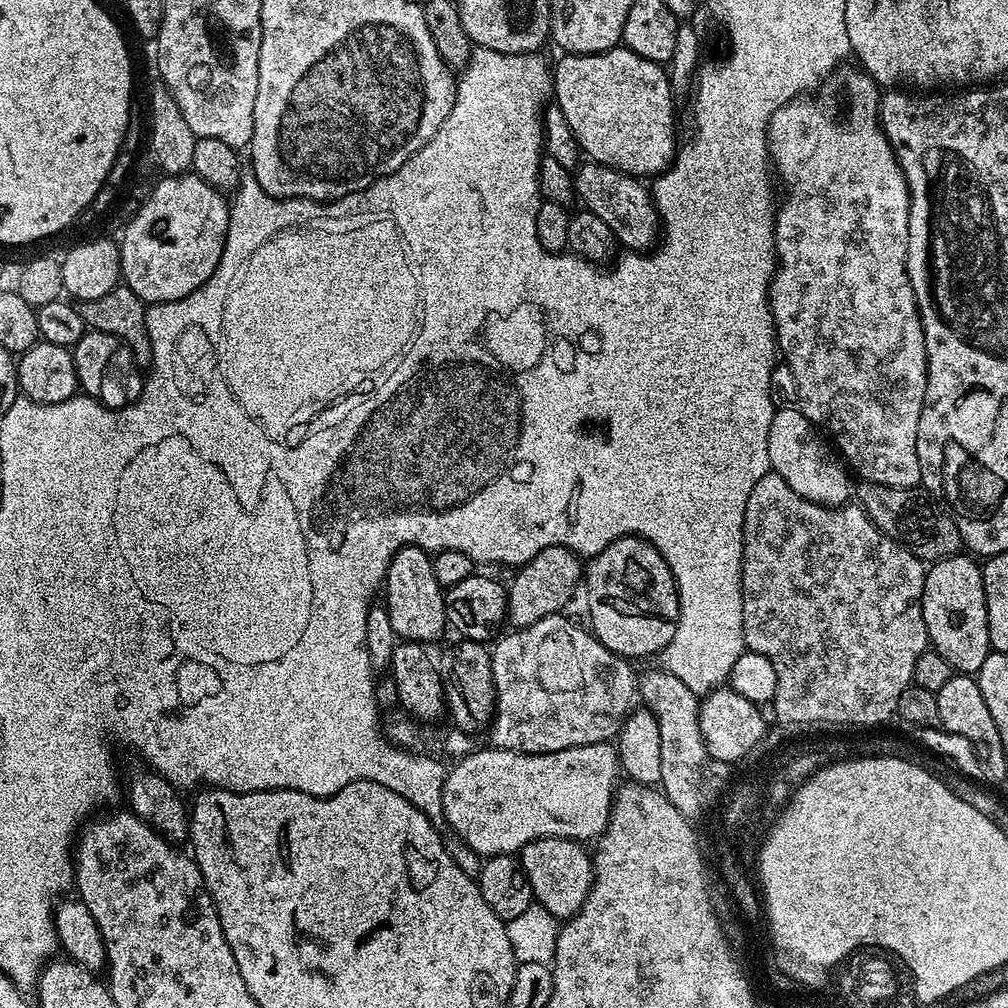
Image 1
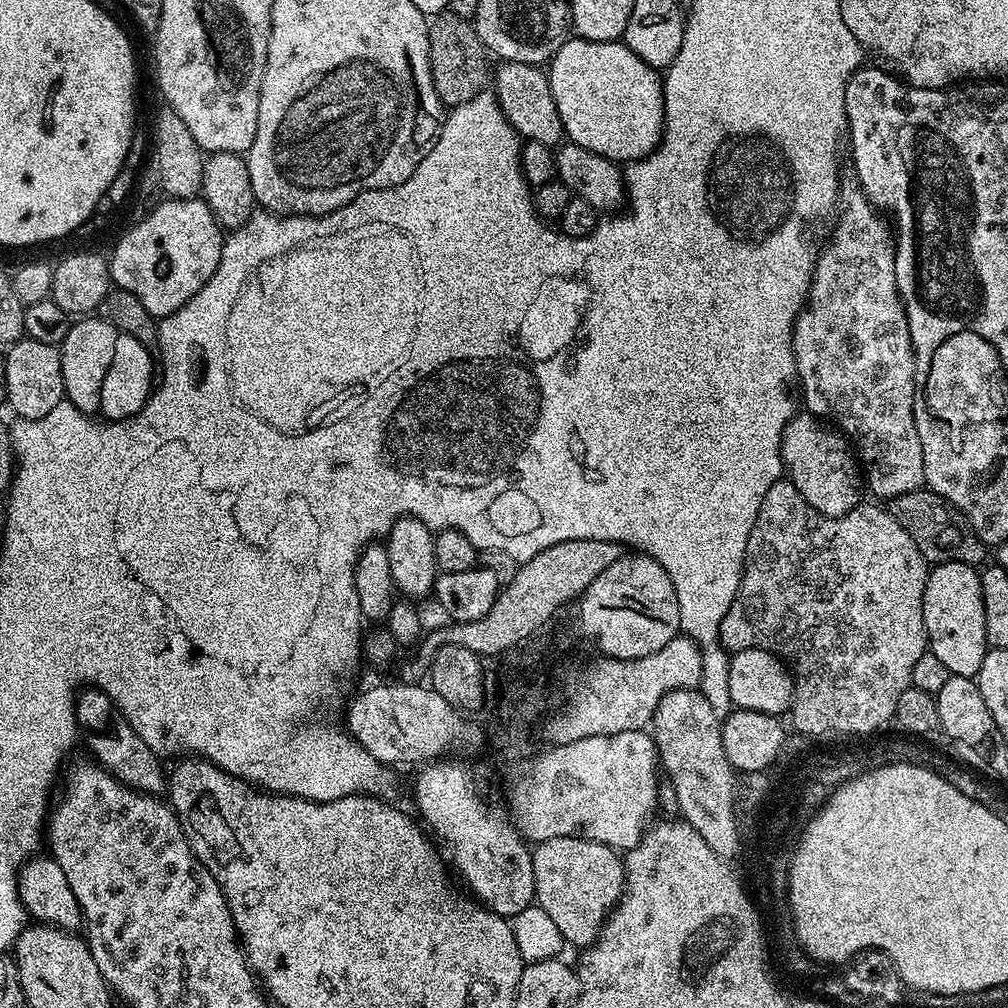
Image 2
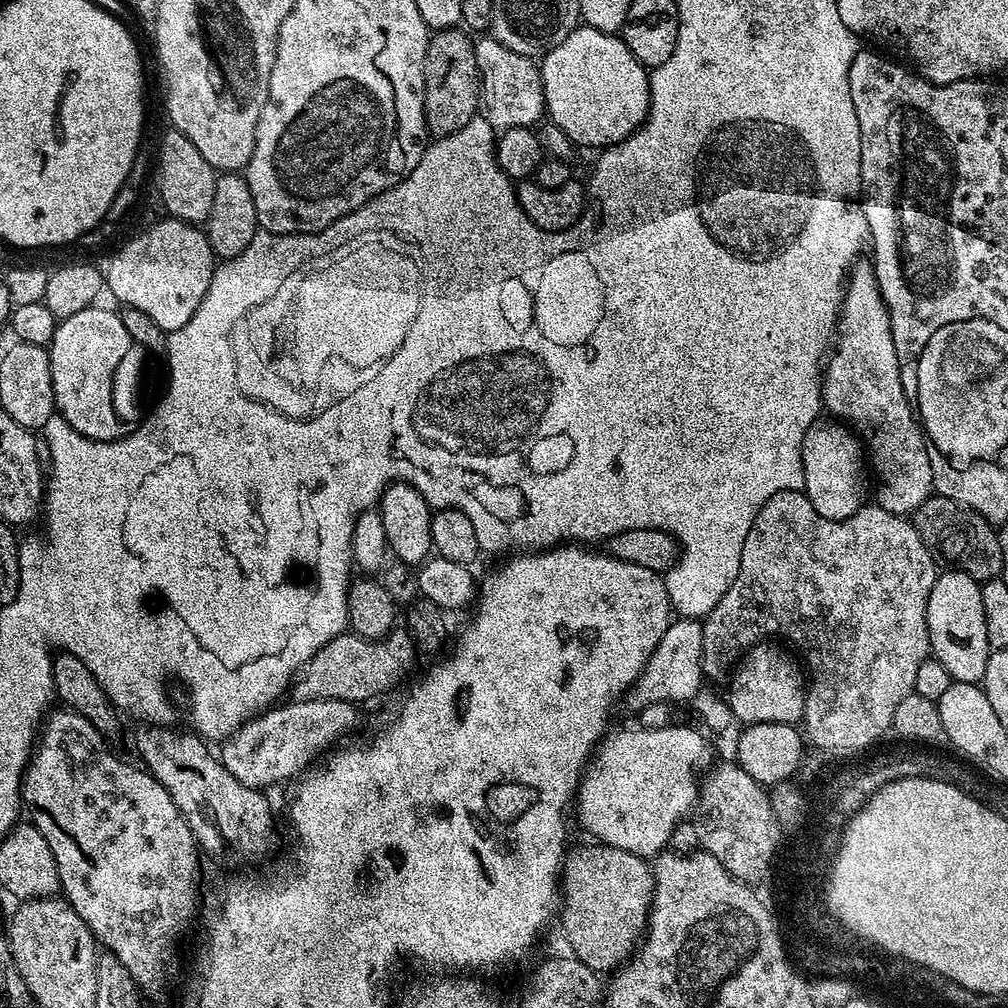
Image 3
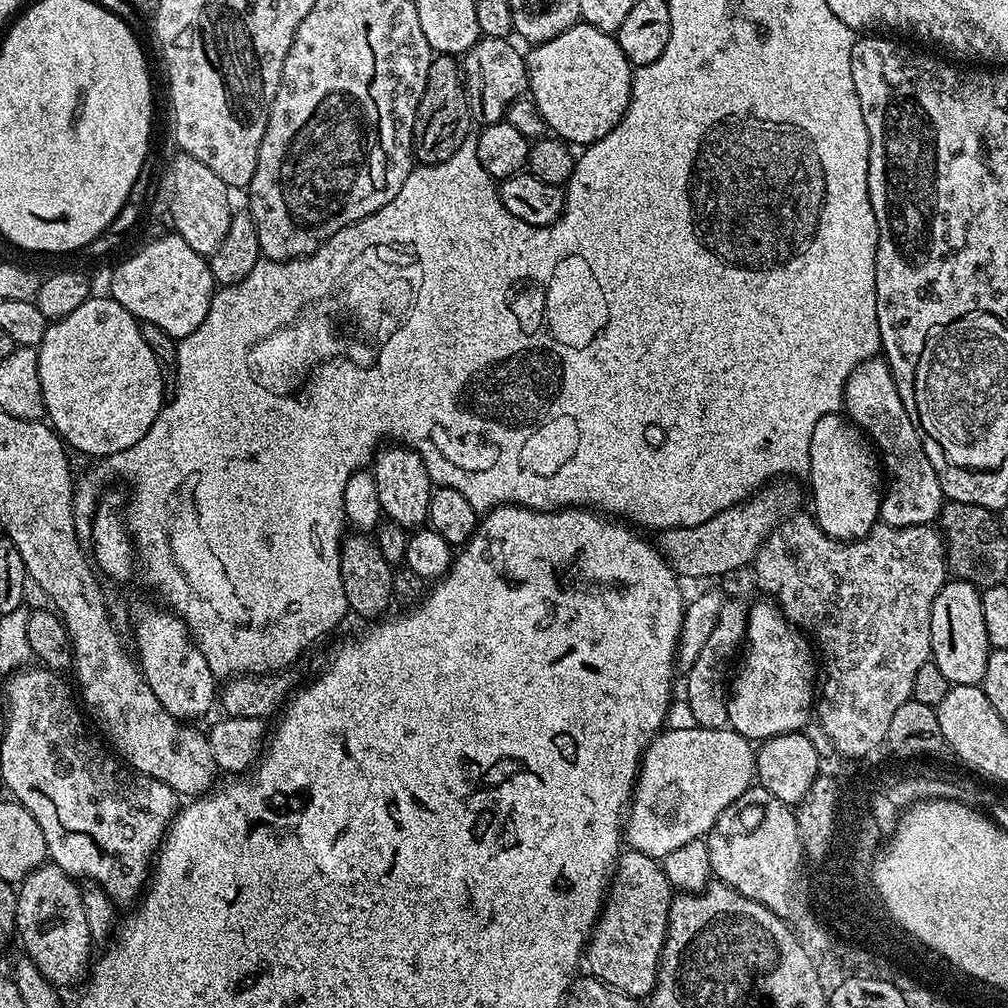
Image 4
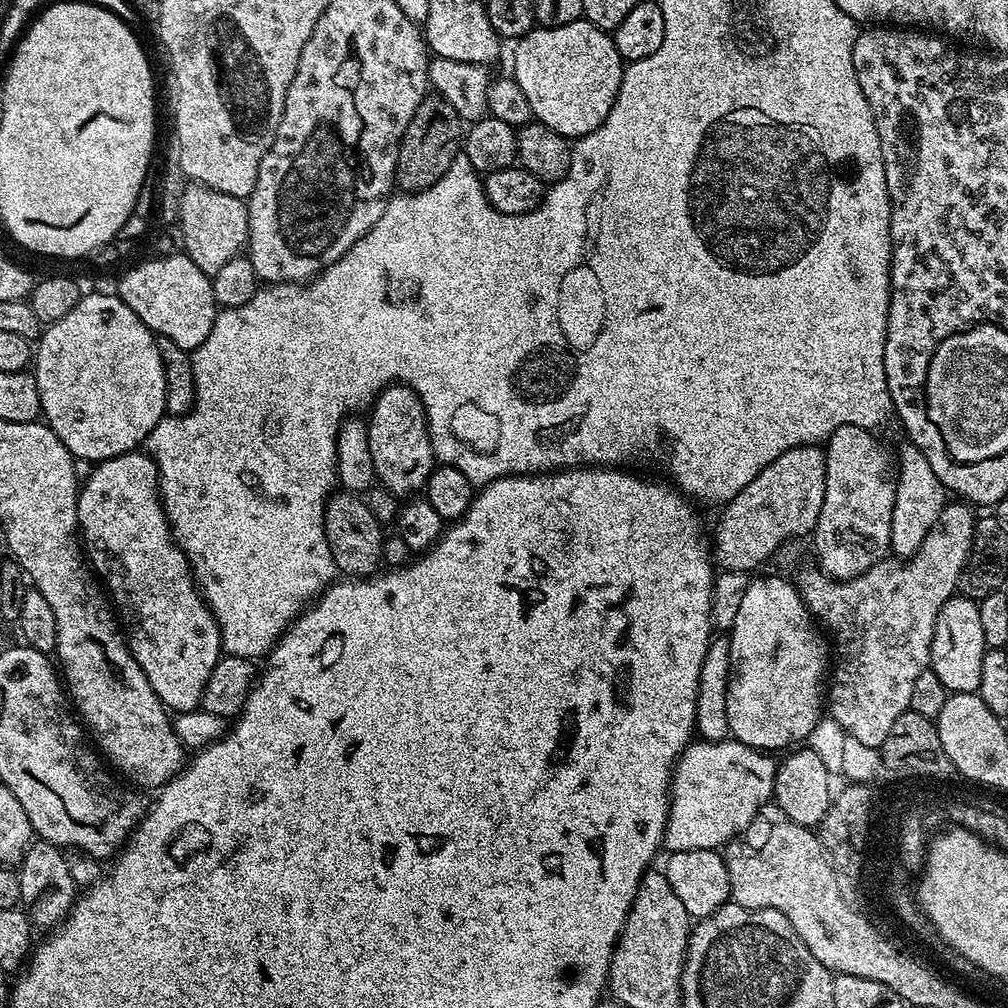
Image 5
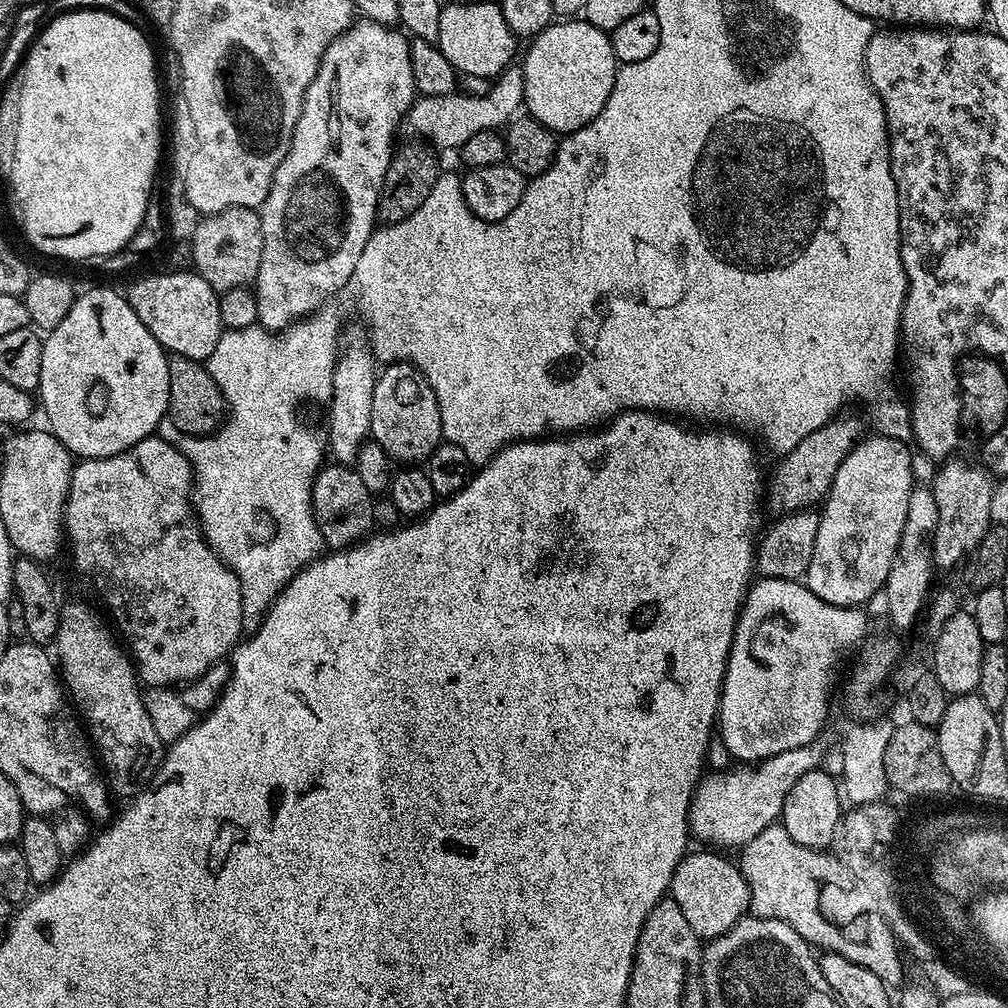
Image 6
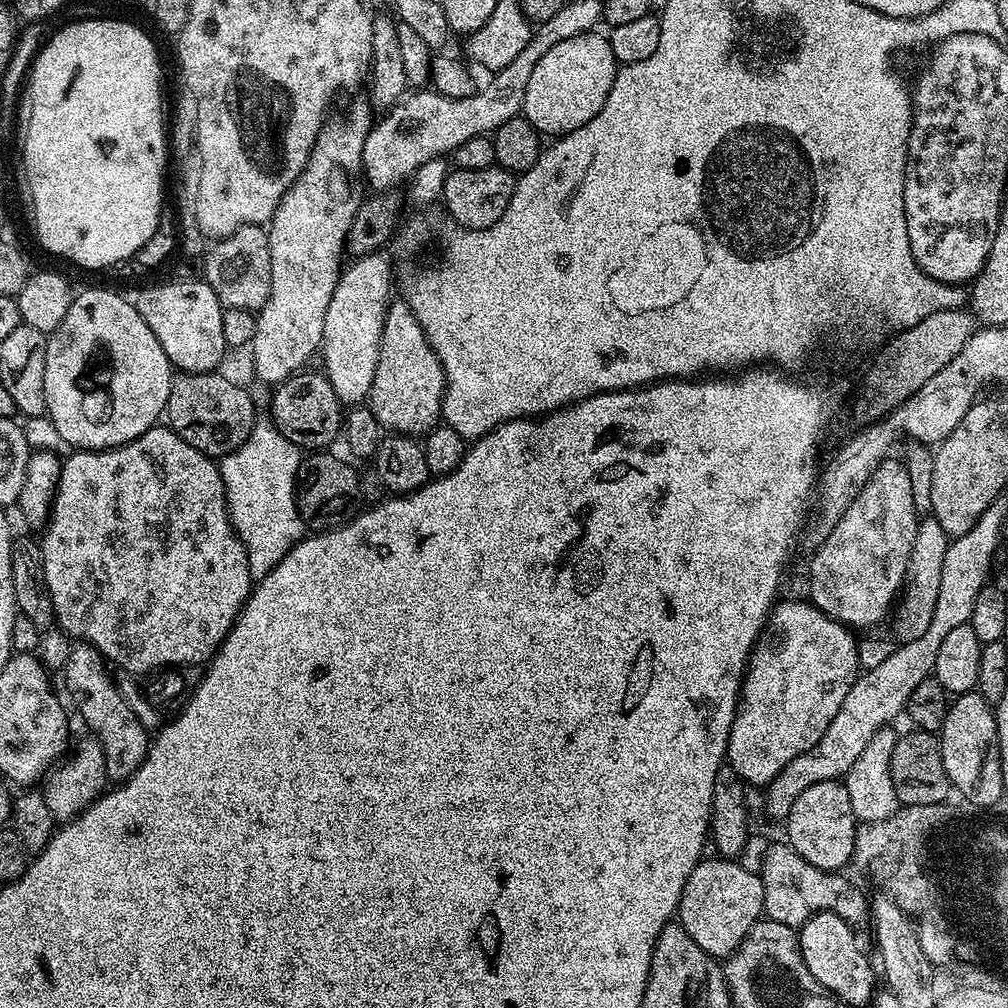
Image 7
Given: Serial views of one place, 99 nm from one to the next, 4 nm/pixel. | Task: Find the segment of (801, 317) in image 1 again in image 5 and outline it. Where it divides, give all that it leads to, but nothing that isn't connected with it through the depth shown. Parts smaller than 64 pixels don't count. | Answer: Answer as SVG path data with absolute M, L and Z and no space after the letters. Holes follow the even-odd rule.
M904 442L898 452L898 475L896 477L896 493L894 494L894 514L890 518L890 552L896 558L910 558L926 542L926 534L930 534L930 526L938 522L938 514L942 514L946 503L946 490L934 474L930 462L926 462L926 454L918 450L910 442Z

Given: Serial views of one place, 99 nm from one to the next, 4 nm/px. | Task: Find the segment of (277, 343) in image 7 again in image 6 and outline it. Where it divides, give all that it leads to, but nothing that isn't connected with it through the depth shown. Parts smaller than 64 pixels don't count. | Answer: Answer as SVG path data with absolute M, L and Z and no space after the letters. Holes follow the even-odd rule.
M360 18L349 24L338 38L334 38L330 42L330 46L326 46L318 70L304 95L302 110L298 114L298 122L292 131L290 146L286 150L286 158L282 158L278 170L274 170L270 190L266 194L264 203L258 209L262 222L262 238L264 239L262 262L258 265L258 274L254 281L254 291L258 302L256 318L259 327L267 328L269 332L283 332L285 328L289 328L296 321L305 319L313 312L325 307L331 301L328 299L339 288L341 291L347 285L348 279L354 274L354 266L358 266L358 258L362 258L362 250L366 250L366 242L372 237L378 224L376 207L382 190L382 182L386 178L386 170L392 161L394 151L392 139L395 138L396 131L402 128L405 123L408 110L417 96L418 93L414 86L414 70L410 67L410 40L399 27Z

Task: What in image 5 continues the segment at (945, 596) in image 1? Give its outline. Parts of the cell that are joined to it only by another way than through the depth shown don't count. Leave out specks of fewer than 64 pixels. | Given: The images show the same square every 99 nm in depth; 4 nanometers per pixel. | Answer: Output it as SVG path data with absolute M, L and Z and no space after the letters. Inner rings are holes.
M957 594L944 603L942 610L938 610L938 622L934 622L934 638L930 646L930 670L938 674L942 686L946 686L949 693L980 691L982 658L986 645L982 638L982 618L978 615L979 609L977 601Z

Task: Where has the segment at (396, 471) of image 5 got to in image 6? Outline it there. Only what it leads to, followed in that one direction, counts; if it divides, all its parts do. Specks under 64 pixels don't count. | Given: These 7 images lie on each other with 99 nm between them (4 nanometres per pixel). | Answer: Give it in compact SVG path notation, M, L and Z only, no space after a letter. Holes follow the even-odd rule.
M412 364L387 365L377 375L374 386L374 402L370 405L371 439L378 442L389 461L400 466L416 466L427 461L429 454L442 443L443 435L440 407L434 390L430 390L430 382Z

